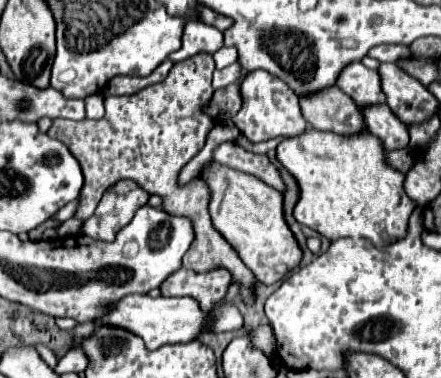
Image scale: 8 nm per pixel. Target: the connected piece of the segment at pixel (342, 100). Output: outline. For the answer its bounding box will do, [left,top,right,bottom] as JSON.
[300,85,366,135]

